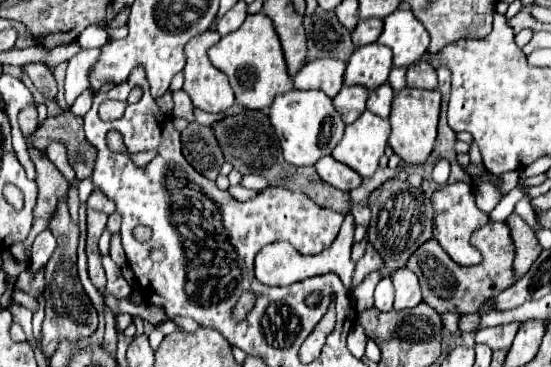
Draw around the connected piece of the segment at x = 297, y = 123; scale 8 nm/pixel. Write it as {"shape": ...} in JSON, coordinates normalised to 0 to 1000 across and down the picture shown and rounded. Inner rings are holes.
{"shape":[[[534,240],[523,256],[505,256],[490,289],[486,322],[497,343],[515,436],[534,452],[566,452],[581,425],[599,420],[624,360],[624,332],[617,311],[603,289],[603,272],[581,245],[552,251]]]}

